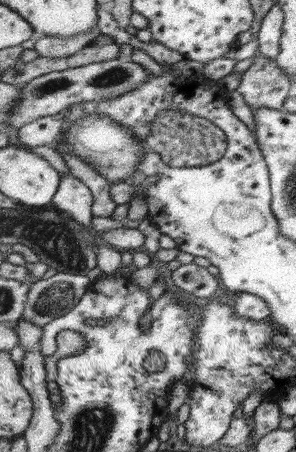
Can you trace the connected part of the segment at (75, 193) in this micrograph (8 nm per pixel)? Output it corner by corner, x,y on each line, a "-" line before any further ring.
71,174
61,175
60,188
57,189
51,207
67,212
83,224
90,224
93,193
91,189

